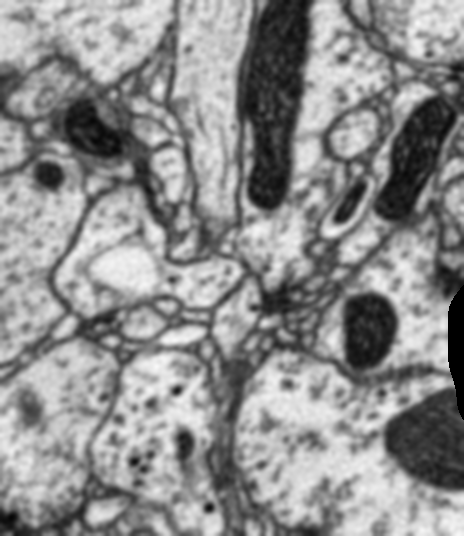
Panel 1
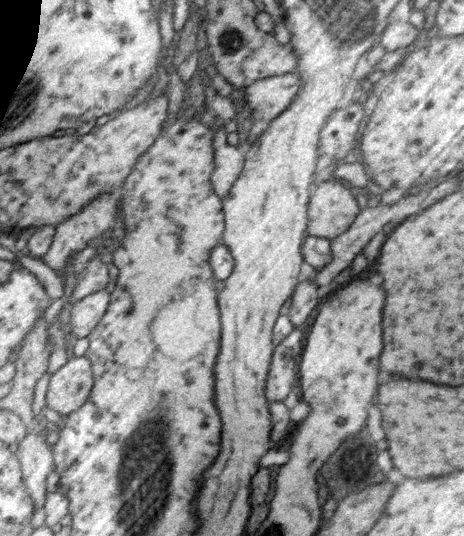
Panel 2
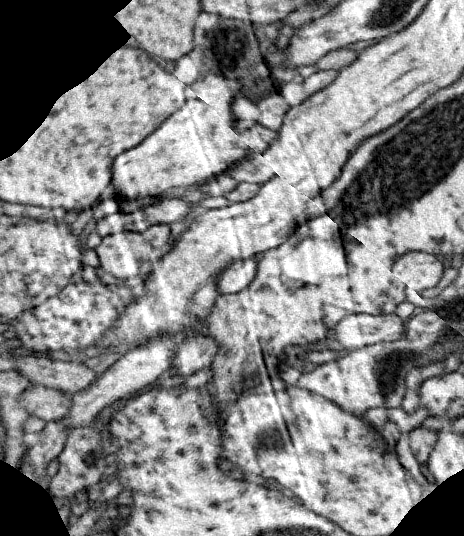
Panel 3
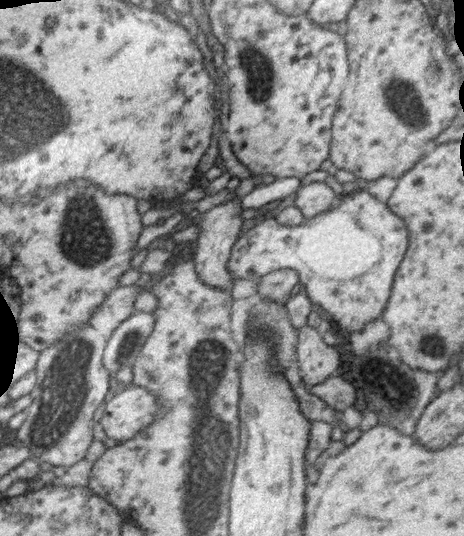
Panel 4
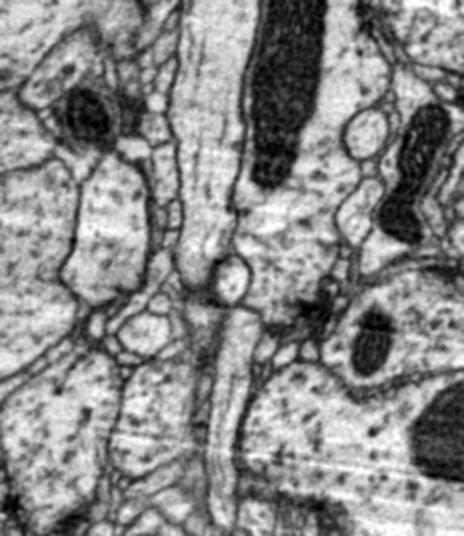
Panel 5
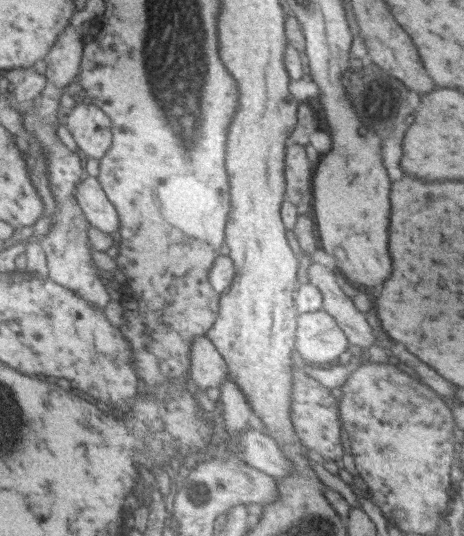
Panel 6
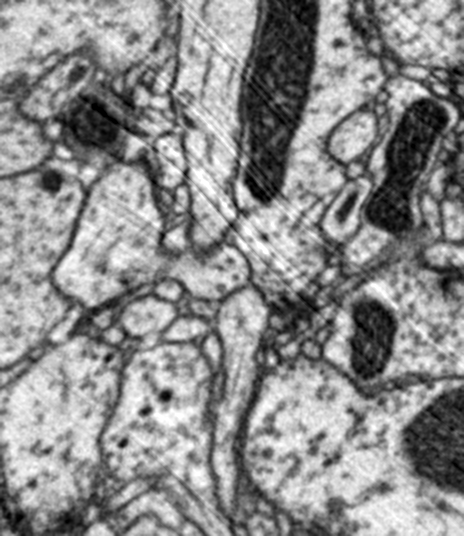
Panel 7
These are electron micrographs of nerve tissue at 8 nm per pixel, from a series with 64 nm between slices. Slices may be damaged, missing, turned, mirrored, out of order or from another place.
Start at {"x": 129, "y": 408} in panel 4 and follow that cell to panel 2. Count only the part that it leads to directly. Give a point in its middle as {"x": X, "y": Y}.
{"x": 68, "y": 388}

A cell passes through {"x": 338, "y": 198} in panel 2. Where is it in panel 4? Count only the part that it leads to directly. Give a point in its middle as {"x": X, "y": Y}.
{"x": 311, "y": 198}

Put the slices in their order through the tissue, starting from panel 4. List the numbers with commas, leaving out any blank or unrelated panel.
4, 1, 7, 5, 3, 6, 2

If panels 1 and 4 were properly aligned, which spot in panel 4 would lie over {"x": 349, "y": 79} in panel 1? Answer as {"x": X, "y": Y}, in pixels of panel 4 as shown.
{"x": 132, "y": 466}

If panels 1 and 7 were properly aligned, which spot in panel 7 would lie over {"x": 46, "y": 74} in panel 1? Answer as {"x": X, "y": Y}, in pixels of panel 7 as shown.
{"x": 56, "y": 80}

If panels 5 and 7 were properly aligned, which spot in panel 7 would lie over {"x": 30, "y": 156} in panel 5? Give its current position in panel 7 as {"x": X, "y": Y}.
{"x": 34, "y": 162}

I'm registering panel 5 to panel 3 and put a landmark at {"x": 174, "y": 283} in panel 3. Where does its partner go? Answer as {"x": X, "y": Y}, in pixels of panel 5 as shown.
{"x": 200, "y": 324}

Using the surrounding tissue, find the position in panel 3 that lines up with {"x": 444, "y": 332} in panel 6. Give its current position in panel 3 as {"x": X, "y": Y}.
{"x": 43, "y": 174}

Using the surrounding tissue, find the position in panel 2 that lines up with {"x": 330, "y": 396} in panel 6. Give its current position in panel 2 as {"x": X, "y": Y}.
{"x": 349, "y": 156}

